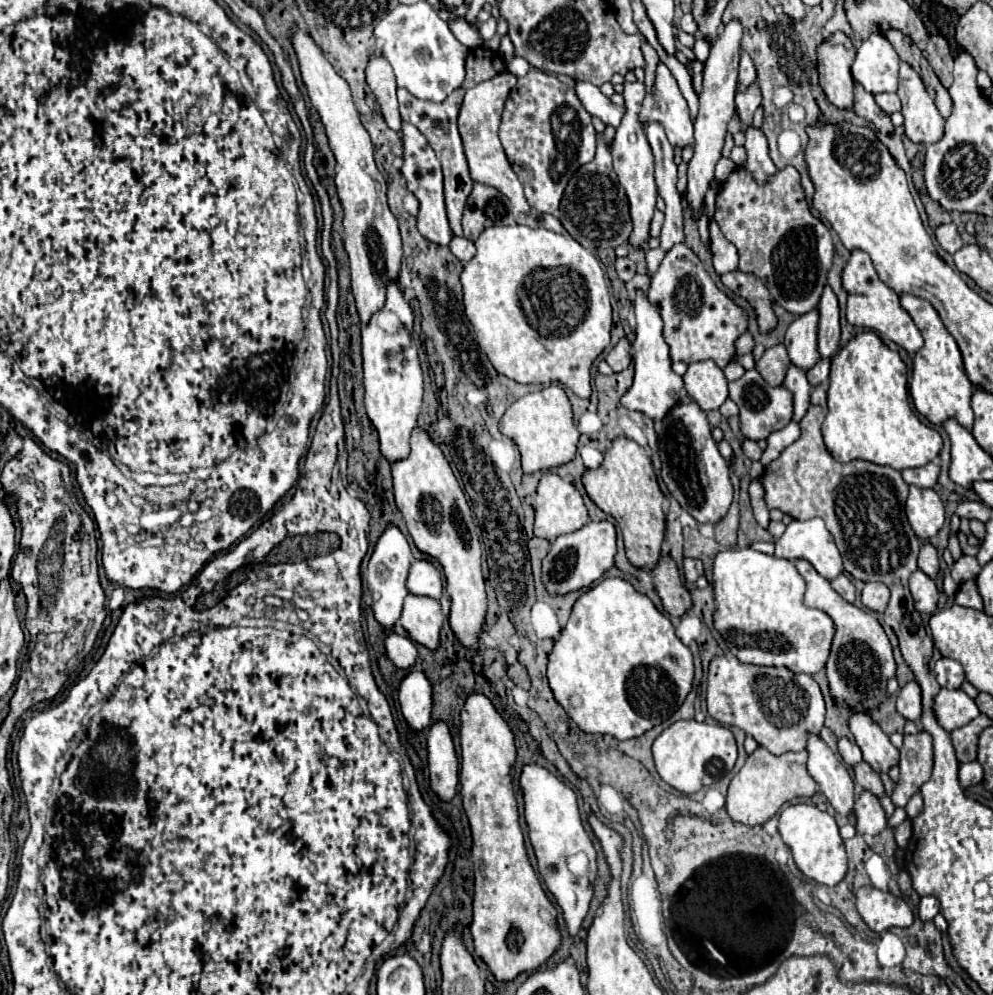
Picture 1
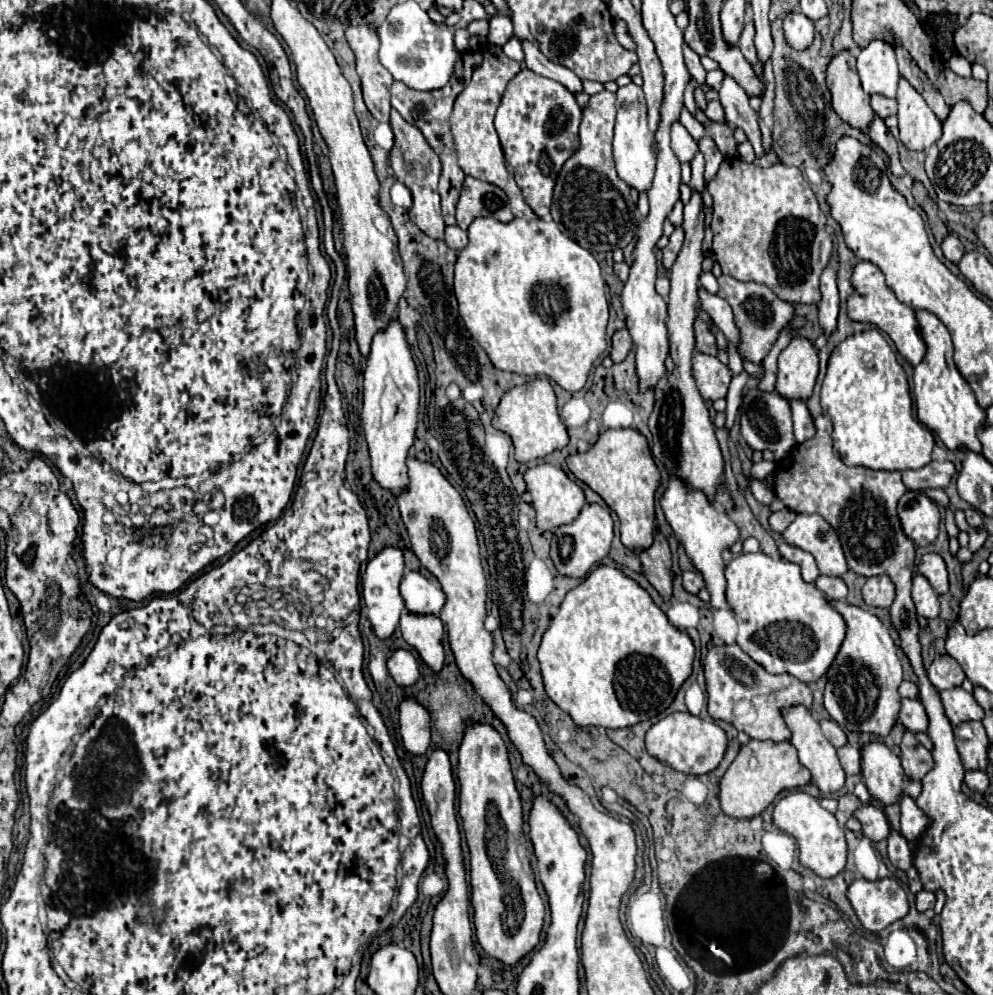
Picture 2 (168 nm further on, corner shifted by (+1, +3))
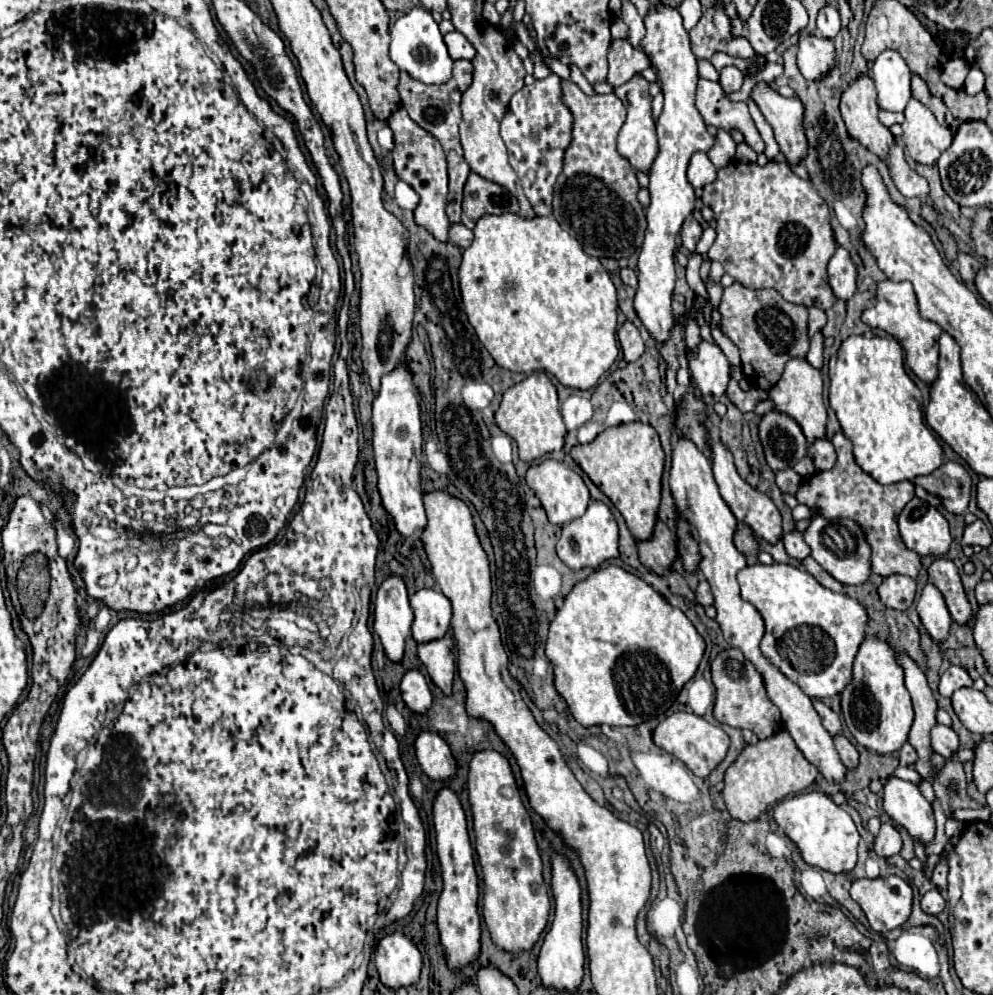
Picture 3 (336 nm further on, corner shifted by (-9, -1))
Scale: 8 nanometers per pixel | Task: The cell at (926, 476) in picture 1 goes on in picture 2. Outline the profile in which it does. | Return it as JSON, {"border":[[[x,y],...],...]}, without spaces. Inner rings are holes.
{"border":[[[932,460],[924,468],[902,472],[902,482],[908,490],[928,490],[928,488],[946,488],[954,474],[952,462]]]}

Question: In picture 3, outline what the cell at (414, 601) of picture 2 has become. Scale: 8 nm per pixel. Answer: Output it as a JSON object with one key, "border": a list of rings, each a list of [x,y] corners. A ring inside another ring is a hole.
{"border":[[[428,588],[418,590],[410,598],[410,606],[414,610],[412,636],[418,644],[432,642],[448,634],[452,606],[450,606],[450,600],[442,592],[434,592]]]}

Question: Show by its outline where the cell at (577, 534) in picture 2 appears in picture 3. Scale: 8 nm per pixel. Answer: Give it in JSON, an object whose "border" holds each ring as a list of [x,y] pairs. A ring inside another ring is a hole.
{"border":[[[592,500],[582,518],[576,518],[568,526],[562,526],[562,536],[556,544],[556,552],[558,558],[572,570],[580,570],[586,566],[598,568],[602,562],[618,558],[618,526],[610,508],[604,502]]]}

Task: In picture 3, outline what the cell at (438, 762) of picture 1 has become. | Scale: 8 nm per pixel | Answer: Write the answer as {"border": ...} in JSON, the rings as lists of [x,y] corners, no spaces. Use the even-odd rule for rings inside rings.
{"border":[[[450,788],[440,790],[434,802],[434,828],[436,828],[436,852],[442,870],[442,894],[438,900],[438,930],[440,942],[446,950],[448,966],[458,970],[480,954],[480,916],[478,916],[478,876],[474,870],[474,852],[470,846],[464,810],[460,800]]]}

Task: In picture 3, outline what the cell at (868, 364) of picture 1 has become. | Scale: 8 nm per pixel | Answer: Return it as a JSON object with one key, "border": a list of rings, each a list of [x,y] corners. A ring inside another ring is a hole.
{"border":[[[850,336],[842,342],[840,350],[829,361],[829,405],[834,410],[840,428],[854,444],[854,456],[860,468],[868,472],[880,484],[894,484],[902,480],[914,480],[916,476],[932,474],[942,464],[942,446],[924,424],[922,394],[910,380],[902,362],[902,348],[898,340],[890,336]]]}

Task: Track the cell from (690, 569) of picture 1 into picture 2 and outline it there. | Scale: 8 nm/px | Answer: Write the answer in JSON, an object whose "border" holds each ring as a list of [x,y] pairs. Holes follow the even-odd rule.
{"border":[[[684,572],[682,578],[684,578],[684,588],[690,594],[698,594],[698,590],[704,586],[704,578],[700,572]]]}

